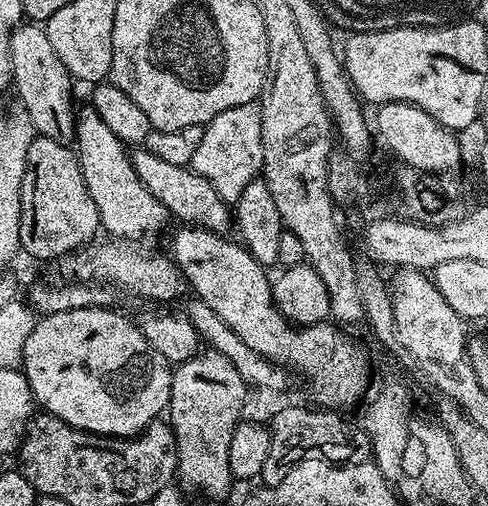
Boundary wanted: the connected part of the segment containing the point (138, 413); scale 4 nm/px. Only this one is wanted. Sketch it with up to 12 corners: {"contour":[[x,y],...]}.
{"contour":[[120,310],[40,316],[23,346],[36,406],[132,439],[174,368]]}

